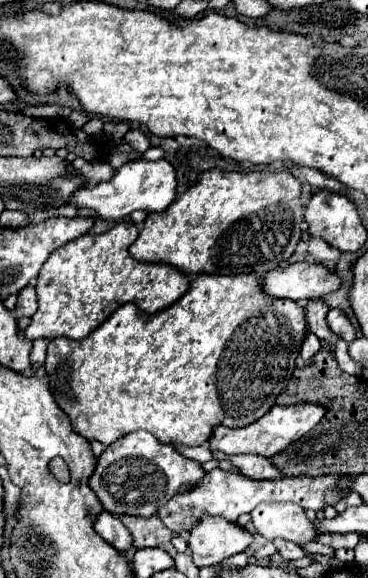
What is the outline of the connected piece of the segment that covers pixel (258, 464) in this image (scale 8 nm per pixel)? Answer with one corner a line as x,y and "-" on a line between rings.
215,453
217,459
229,459
233,465
237,465
243,475
263,481
263,479
283,479
283,473
275,467
269,465
269,461
265,457
257,457
257,455
237,455
237,457
227,457
223,453

